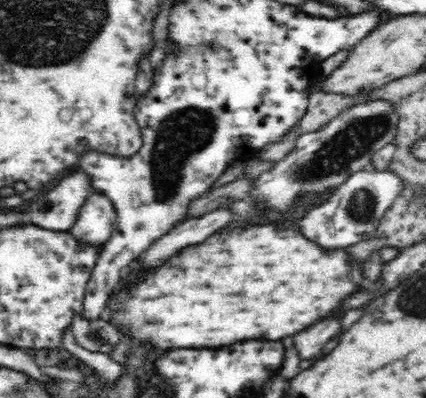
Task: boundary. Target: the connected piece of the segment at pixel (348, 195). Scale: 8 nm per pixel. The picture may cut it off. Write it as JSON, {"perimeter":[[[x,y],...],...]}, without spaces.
{"perimeter":[[[370,163],[362,169],[350,173],[346,179],[338,184],[332,195],[316,209],[304,215],[304,229],[320,241],[320,245],[352,245],[363,239],[368,239],[376,233],[381,219],[390,207],[394,206],[396,199],[403,196],[406,191],[406,178],[398,174],[391,167],[378,169]]]}

